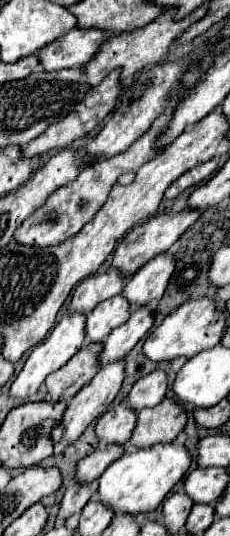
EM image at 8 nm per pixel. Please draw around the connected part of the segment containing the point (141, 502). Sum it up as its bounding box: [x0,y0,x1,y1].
[99,444,191,514]

